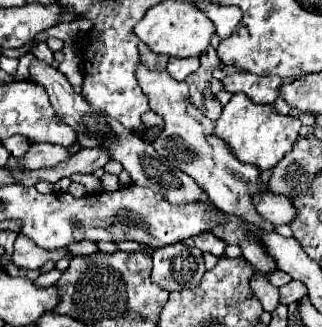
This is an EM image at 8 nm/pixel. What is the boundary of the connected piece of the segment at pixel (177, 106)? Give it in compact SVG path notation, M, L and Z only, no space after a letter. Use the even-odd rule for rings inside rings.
M139 65L135 73L137 73L137 81L139 81L143 93L149 99L149 107L165 119L165 129L153 143L155 151L161 157L173 161L183 173L187 173L201 187L201 191L207 193L207 197L215 203L217 209L221 209L223 213L241 217L241 219L249 215L247 223L259 227L265 233L273 233L275 225L269 223L267 219L263 219L251 203L253 195L257 195L261 191L259 169L255 165L241 163L233 155L229 145L215 135L215 131L213 131L215 123L209 121L205 115L201 115L197 111L197 107L191 103L187 83L169 77L167 71L155 71L155 69L147 69L143 65ZM245 201L247 201L247 213L243 209Z

